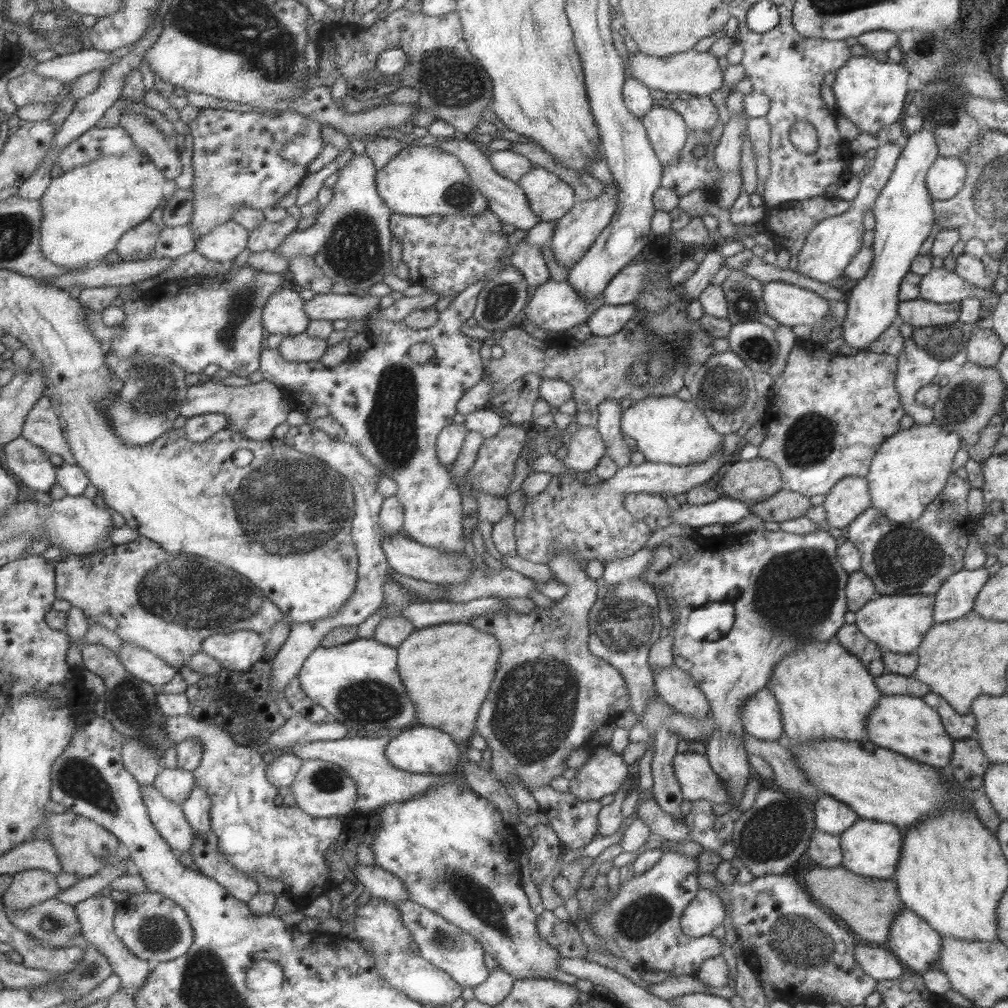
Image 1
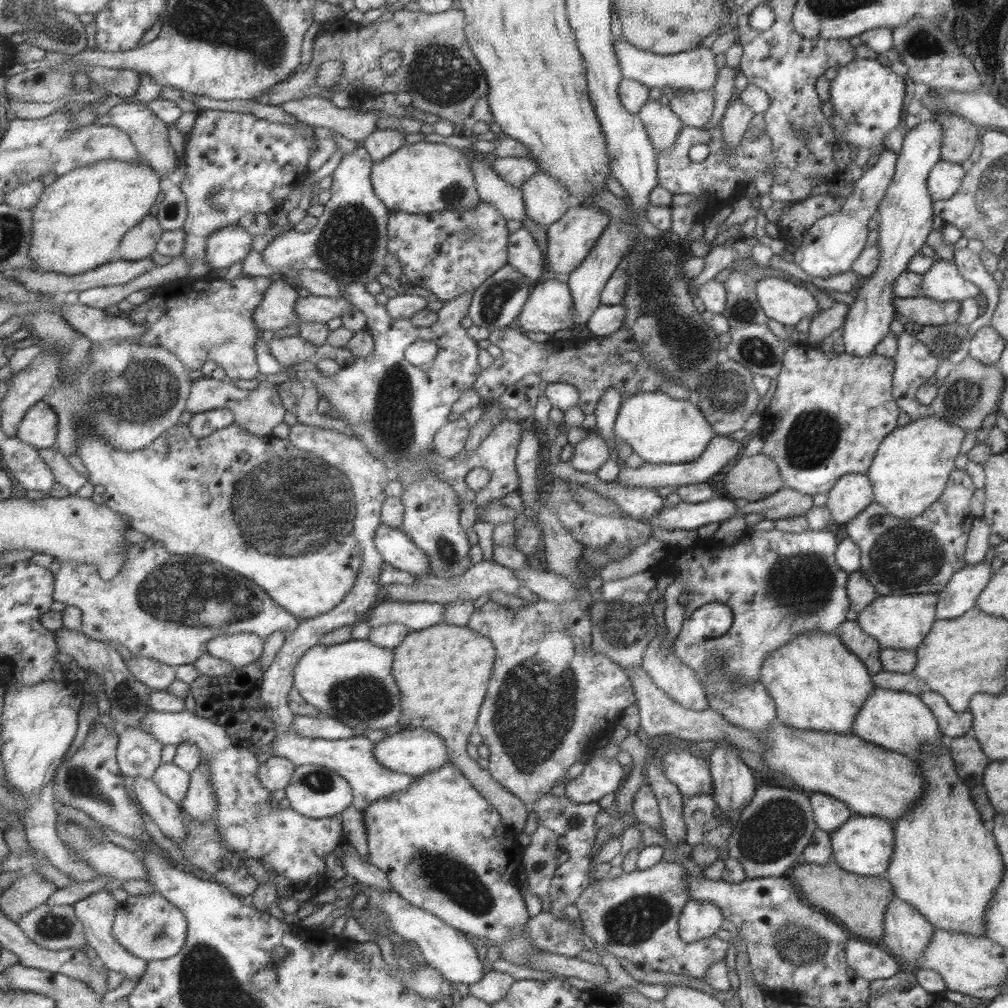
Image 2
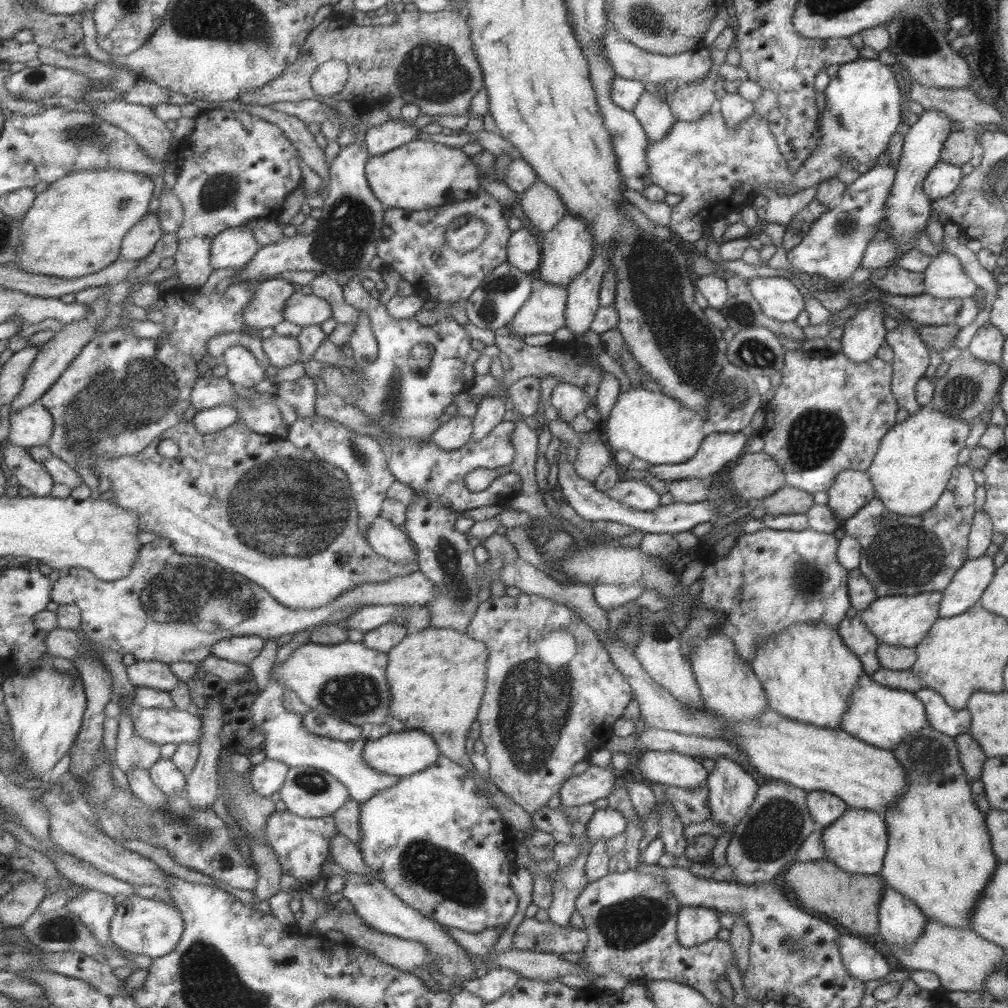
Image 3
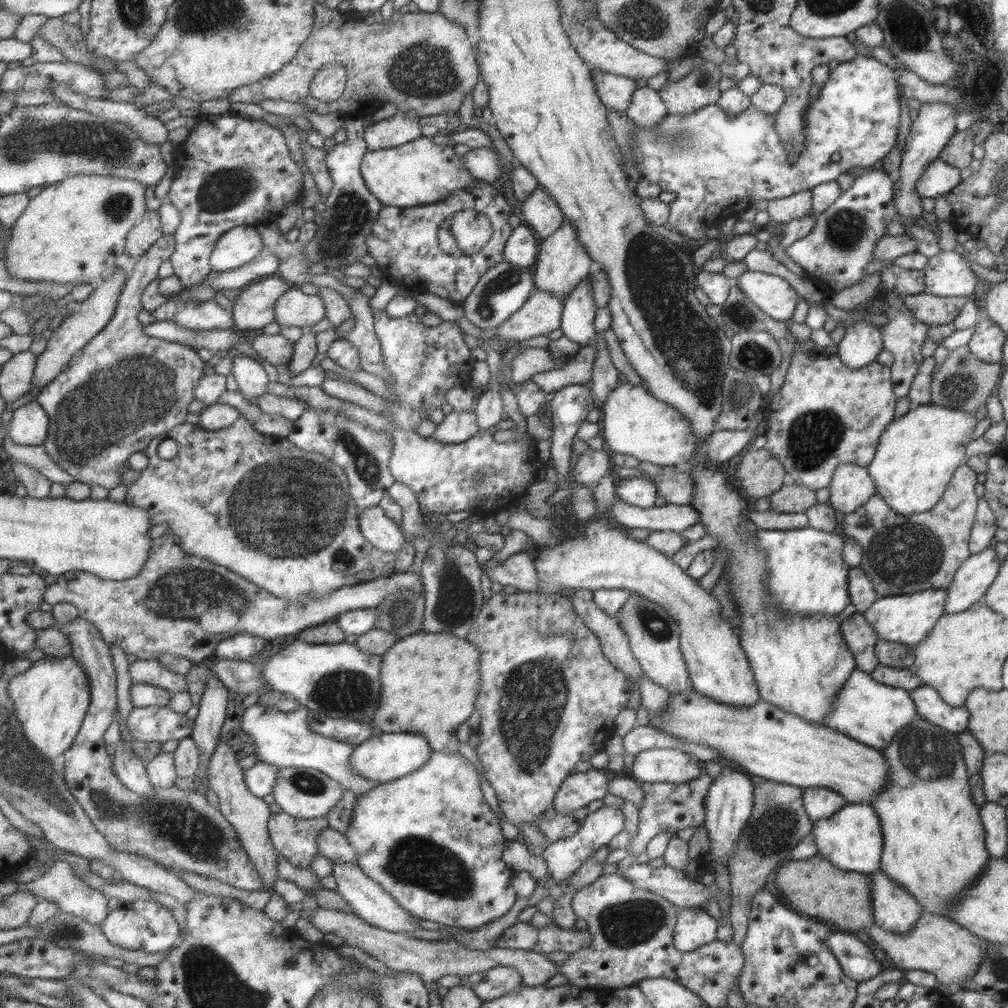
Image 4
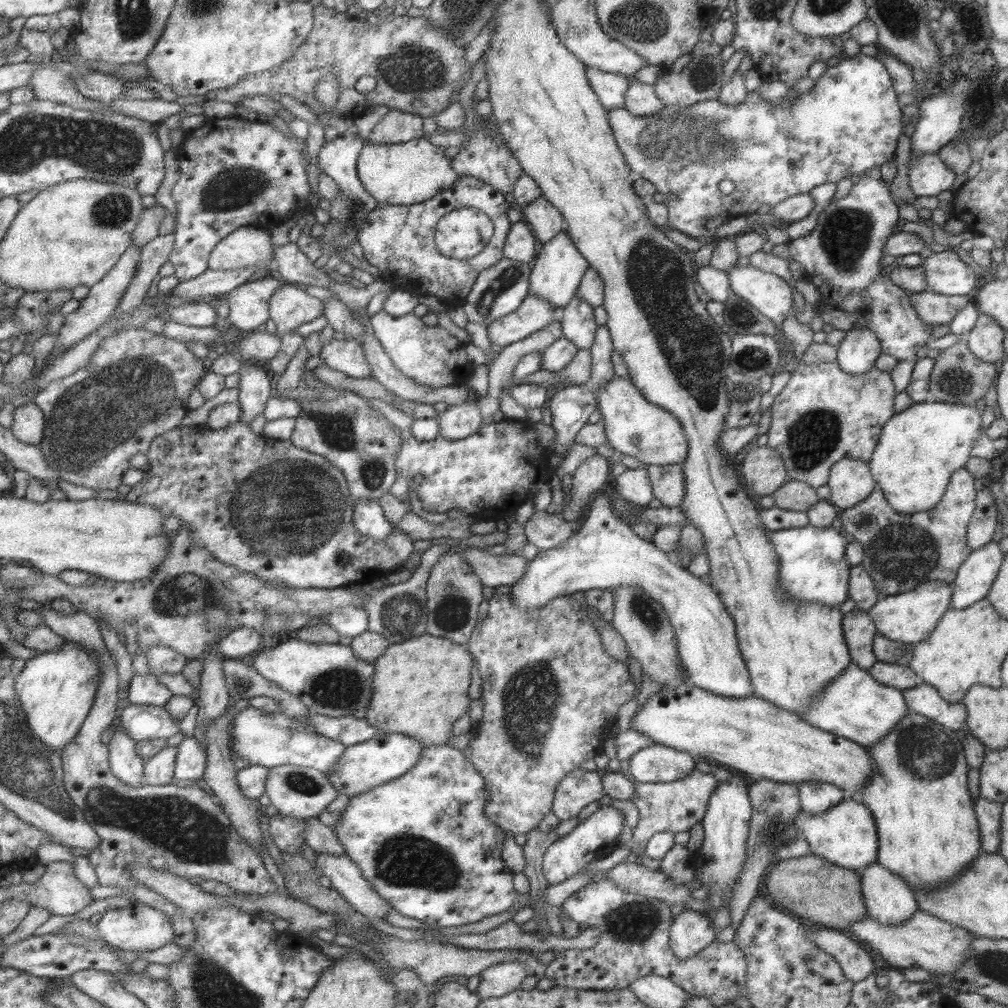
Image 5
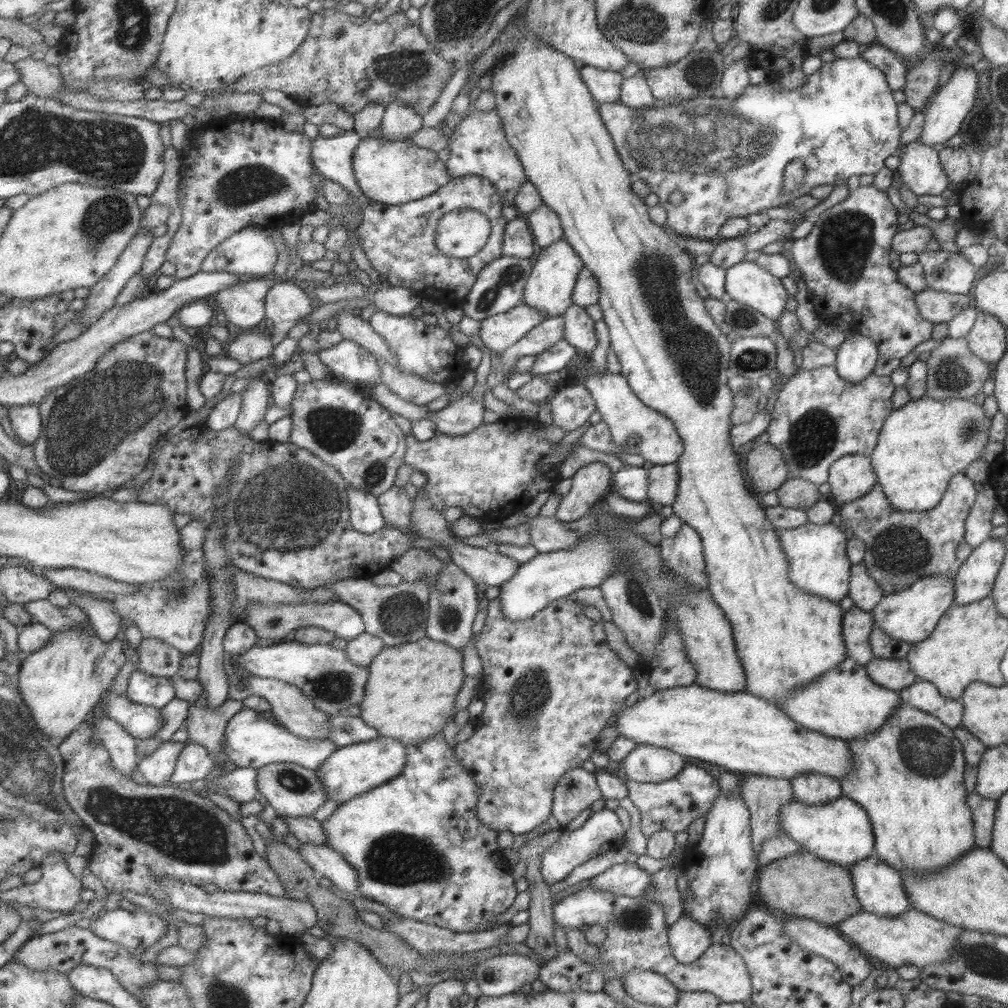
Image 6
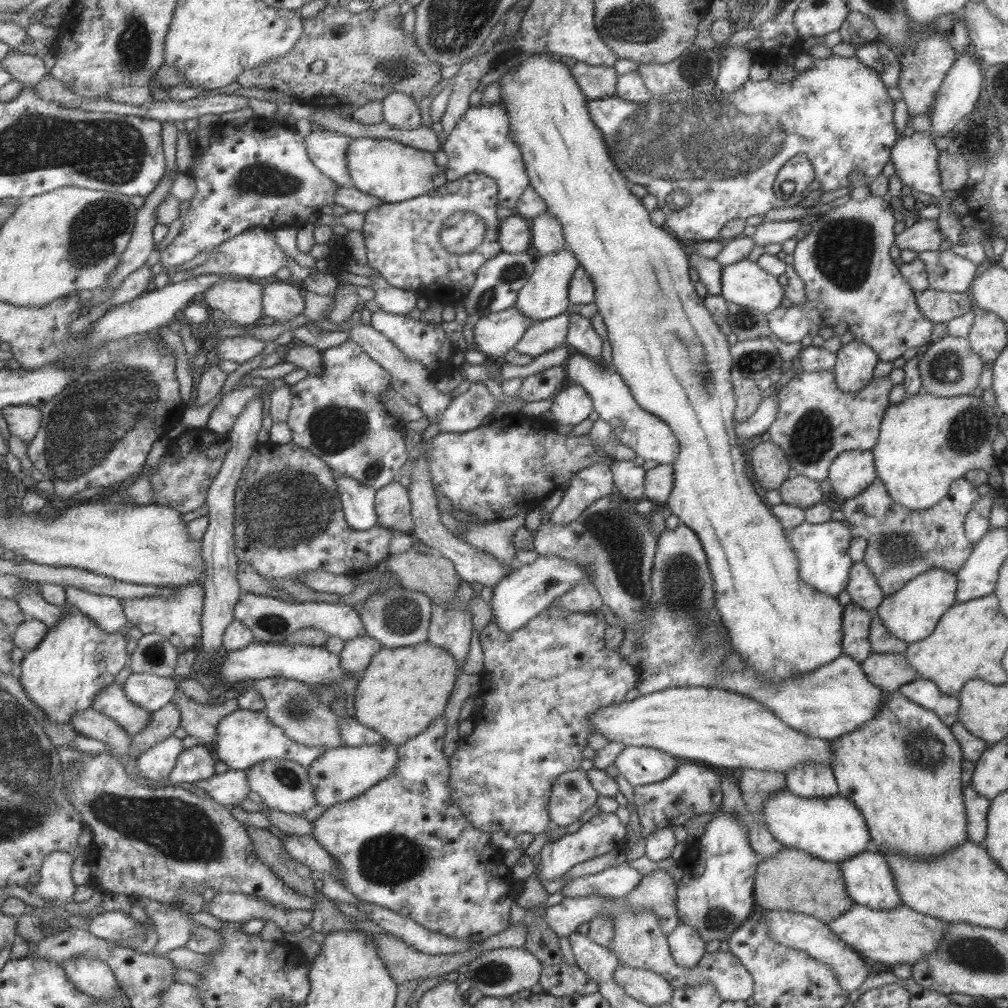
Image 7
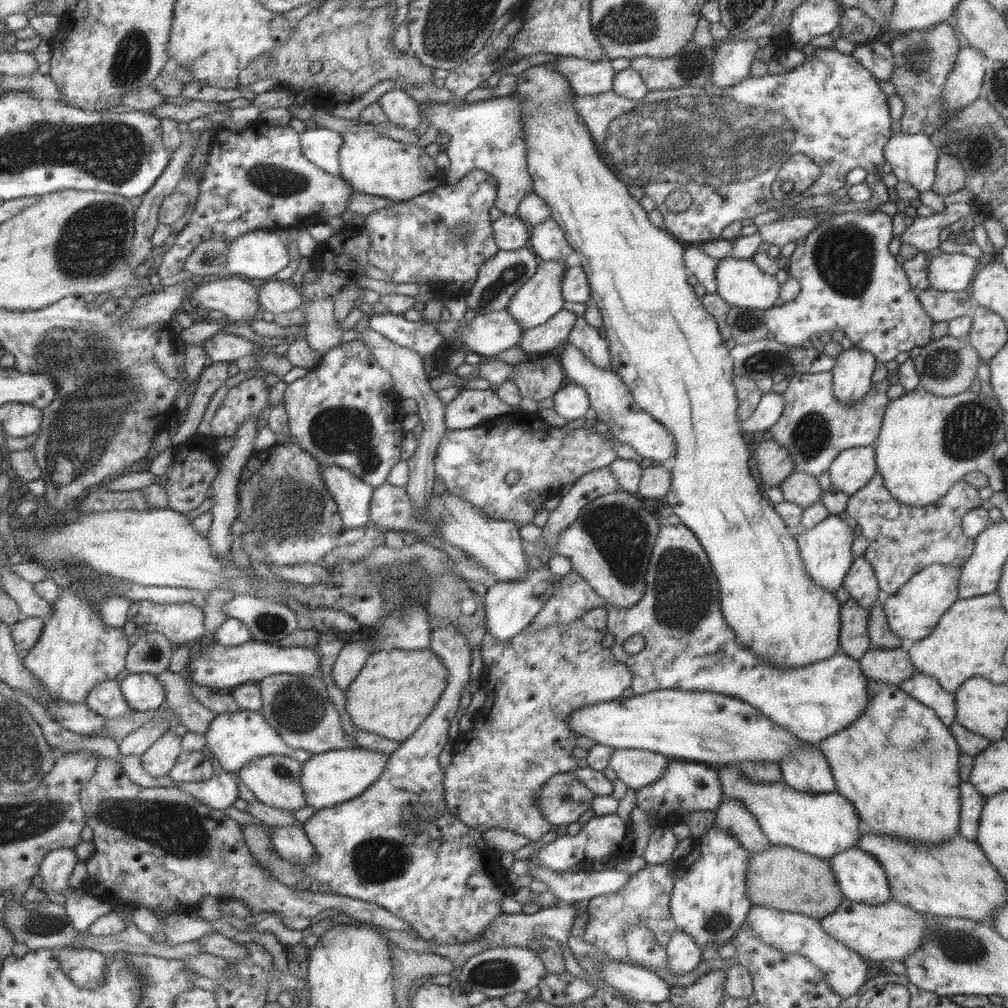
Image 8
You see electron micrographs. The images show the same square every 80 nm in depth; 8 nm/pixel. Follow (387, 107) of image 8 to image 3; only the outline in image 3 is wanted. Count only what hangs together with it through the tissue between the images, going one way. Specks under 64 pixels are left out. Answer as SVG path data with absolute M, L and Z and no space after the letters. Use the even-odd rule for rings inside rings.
M396 118L394 121L366 129L363 138L368 154L377 156L415 140L417 133L413 122L403 122Z

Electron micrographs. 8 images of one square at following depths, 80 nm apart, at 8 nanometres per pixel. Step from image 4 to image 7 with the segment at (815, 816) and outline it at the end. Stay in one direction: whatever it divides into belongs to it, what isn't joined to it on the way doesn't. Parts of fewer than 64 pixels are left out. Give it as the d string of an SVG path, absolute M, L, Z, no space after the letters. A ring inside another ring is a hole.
M799 763L784 772L785 786L801 798L829 798L838 795L831 767L825 763Z

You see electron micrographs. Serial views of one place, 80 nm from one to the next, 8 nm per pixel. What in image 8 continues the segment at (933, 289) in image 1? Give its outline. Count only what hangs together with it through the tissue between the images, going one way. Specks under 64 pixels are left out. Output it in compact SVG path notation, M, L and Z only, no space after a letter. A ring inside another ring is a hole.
M958 252L941 253L928 259L928 284L938 291L961 292L968 290L976 258Z

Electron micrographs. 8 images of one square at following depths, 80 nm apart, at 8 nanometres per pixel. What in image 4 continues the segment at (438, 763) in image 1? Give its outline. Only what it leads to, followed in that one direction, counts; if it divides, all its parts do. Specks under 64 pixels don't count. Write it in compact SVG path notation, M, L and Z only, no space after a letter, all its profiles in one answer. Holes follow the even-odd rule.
M380 731L372 733L361 744L354 745L353 750L349 753L348 765L362 778L374 780L377 784L386 783L413 772L427 760L431 751L426 740L420 734Z

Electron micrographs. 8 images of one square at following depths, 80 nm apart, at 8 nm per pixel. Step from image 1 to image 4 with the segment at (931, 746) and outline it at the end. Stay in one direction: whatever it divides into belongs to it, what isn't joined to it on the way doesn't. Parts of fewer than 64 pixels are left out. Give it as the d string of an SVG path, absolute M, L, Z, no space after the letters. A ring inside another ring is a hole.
M857 668L849 673L838 693L834 696L832 707L820 723L835 732L871 748L882 749L893 738L898 728L909 724L917 715L908 691L878 683L872 676Z

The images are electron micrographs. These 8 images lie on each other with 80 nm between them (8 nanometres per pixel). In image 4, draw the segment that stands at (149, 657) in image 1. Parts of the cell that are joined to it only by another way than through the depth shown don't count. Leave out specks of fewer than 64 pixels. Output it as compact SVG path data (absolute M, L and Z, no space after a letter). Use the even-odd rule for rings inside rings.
M137 659L131 664L131 678L135 683L146 682L156 684L158 687L177 693L184 690L189 691L190 686L186 676L177 674L163 667L158 660Z

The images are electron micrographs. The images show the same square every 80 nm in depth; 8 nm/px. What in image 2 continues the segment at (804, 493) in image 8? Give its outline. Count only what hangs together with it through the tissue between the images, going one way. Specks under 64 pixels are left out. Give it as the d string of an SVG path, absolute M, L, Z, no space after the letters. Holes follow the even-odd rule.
M783 486L765 498L740 503L736 512L742 516L750 512L758 512L764 516L764 519L771 521L796 517L804 515L812 507L811 497Z

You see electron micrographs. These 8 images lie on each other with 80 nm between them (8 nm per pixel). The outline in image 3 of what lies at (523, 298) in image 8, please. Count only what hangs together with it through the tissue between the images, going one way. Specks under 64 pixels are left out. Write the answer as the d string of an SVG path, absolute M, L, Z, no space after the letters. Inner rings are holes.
M574 214L563 215L563 218L554 224L543 238L539 238L539 243L541 258L535 270L536 283L548 282L566 288L574 276L585 270L593 255L592 236L588 230L588 224L581 216L574 216Z

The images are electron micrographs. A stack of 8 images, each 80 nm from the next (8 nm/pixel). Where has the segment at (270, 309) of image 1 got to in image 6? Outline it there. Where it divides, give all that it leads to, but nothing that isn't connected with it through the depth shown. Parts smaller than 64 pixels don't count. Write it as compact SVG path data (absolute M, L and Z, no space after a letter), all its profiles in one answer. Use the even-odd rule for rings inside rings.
M246 278L232 287L216 292L209 300L216 309L224 312L224 319L240 330L253 328L265 321L266 302L269 290L279 282L279 278Z

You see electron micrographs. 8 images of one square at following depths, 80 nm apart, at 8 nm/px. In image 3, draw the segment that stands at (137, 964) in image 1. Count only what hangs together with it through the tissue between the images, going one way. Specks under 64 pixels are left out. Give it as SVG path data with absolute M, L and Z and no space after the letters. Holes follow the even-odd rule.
M85 889L69 899L66 906L81 917L104 946L103 962L109 963L113 968L119 966L130 967L132 970L138 968L132 960L124 957L124 953L120 952L121 948L113 942L112 920L118 909L114 896L99 890Z

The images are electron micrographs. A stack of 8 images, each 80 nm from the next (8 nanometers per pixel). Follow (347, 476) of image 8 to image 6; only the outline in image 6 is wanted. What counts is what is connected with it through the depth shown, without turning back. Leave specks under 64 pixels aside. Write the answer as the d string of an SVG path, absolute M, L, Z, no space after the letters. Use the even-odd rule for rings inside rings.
M351 485L345 487L345 492L348 495L349 523L355 531L371 534L386 526L373 493Z

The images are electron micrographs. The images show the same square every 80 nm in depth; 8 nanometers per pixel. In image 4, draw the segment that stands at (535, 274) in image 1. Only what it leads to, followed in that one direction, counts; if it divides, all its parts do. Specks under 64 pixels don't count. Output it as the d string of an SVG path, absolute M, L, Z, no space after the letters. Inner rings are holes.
M529 226L513 227L504 244L505 261L520 267L532 268L536 261L539 239Z

